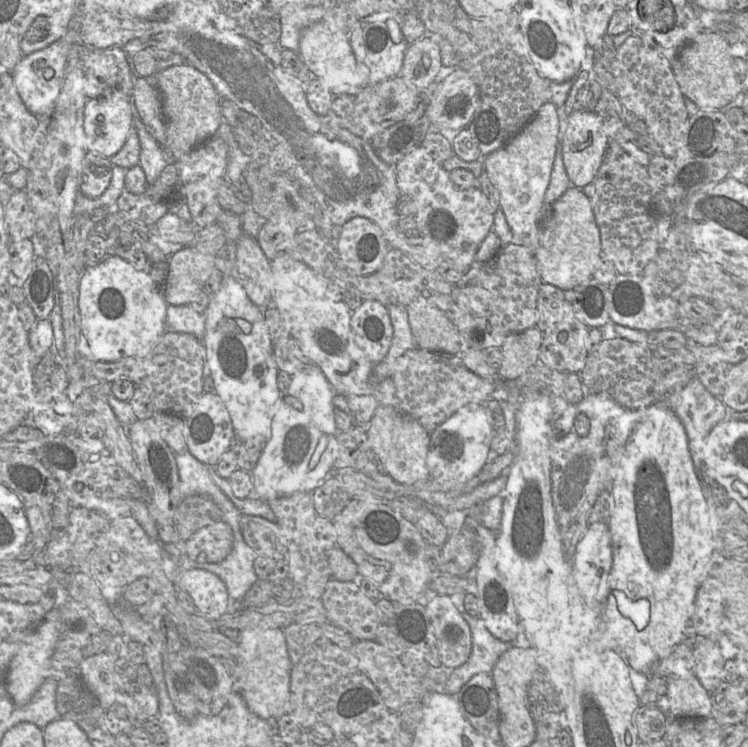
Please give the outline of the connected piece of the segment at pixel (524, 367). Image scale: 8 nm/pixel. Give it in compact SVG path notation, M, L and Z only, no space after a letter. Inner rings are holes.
M537 327L510 333L500 347L503 359L496 377L514 381L538 363L541 339L542 331Z

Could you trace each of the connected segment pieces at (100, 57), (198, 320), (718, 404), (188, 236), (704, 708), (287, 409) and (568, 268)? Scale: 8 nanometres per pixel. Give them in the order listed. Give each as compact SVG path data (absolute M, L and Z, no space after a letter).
M122 48L96 49L89 56L88 68L84 70L84 91L88 99L111 95L124 95L131 99L132 88L132 74Z
M168 305L164 326L167 332L189 333L203 339L205 314L195 311L189 305Z
M696 375L692 377L685 387L677 392L669 393L661 402L666 404L675 413L684 426L689 452L699 481L701 477L703 478L701 468L705 440L717 424L729 418L729 410L723 404L721 398L711 395L706 390Z
M168 212L150 227L151 242L155 244L167 257L188 246L195 234L196 228L186 223L174 212Z
M696 675L689 678L666 677L669 701L669 716L674 718L710 717L712 703L710 692L700 683Z
M316 365L308 371L292 375L291 384L285 395L280 403L276 401L270 436L265 441L261 455L251 471L254 496L268 501L300 492L312 493L326 479L327 472L338 455L336 436L339 431L335 426L332 409L334 393L334 389Z
M570 186L549 206L549 215L538 224L534 256L540 277L563 291L570 290L592 279L600 254L600 232L591 202L581 189Z

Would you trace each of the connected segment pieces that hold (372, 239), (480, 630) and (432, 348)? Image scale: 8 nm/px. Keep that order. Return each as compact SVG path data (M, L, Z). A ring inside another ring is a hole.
M354 217L341 226L336 250L345 268L367 276L382 265L389 250L381 229L365 217Z
M461 613L461 615L471 630L472 651L464 664L452 669L445 684L445 693L453 696L474 675L491 674L498 658L514 646L514 642L503 642L494 637L480 617L473 617L468 613Z
M419 296L406 306L406 310L417 347L435 353L460 354L463 349L460 332L434 303Z

